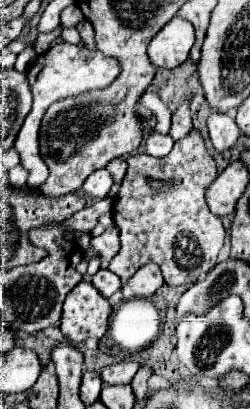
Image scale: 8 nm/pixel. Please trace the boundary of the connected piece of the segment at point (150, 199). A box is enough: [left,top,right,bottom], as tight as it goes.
[108,129,226,285]

